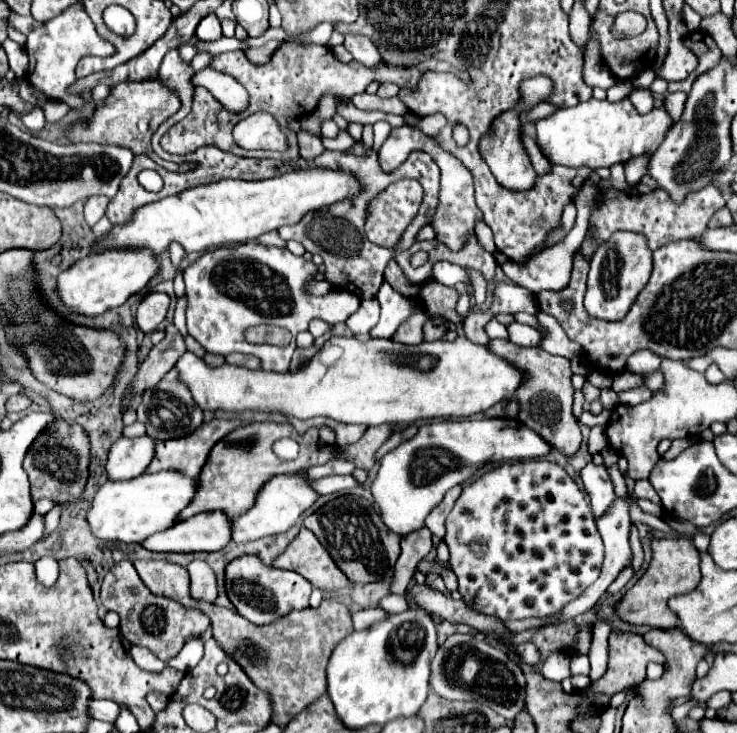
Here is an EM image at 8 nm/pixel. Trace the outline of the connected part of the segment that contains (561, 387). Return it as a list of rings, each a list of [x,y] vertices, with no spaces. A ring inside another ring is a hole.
[[[492,339],[488,349],[512,365],[520,367],[522,371],[528,371],[528,383],[524,383],[518,389],[518,403],[520,403],[520,421],[540,433],[552,447],[562,451],[564,455],[574,455],[580,447],[582,435],[578,427],[578,419],[572,413],[572,403],[574,403],[574,387],[570,383],[572,371],[570,371],[570,361],[566,357],[556,357],[546,353],[544,349],[534,349],[534,347],[520,347],[512,341],[506,339]]]

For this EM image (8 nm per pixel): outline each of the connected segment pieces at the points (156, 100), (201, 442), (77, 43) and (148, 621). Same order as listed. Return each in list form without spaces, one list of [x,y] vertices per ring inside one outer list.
[[[148,79],[148,81],[138,81],[138,83],[118,83],[112,87],[108,99],[100,105],[100,109],[94,111],[94,117],[88,123],[76,123],[68,131],[68,137],[76,143],[110,143],[110,145],[124,145],[134,151],[134,155],[148,155],[154,159],[158,165],[170,169],[170,171],[192,171],[196,165],[184,163],[184,165],[174,165],[164,159],[160,159],[152,147],[150,147],[150,137],[156,131],[156,127],[166,121],[170,115],[174,115],[180,109],[180,99],[178,93],[170,87],[166,87],[160,79]]]
[[[212,419],[204,421],[196,433],[190,433],[188,437],[180,437],[176,441],[158,441],[156,443],[156,455],[146,469],[148,473],[156,473],[160,469],[178,469],[190,477],[198,477],[210,449],[230,431],[240,427],[240,419]]]
[[[80,3],[68,7],[60,17],[50,19],[48,23],[44,23],[42,27],[34,29],[32,33],[28,33],[28,41],[24,45],[28,59],[30,59],[30,67],[26,73],[26,81],[36,87],[40,93],[44,93],[48,99],[58,99],[68,103],[72,109],[82,109],[84,107],[84,99],[80,95],[68,95],[66,89],[70,85],[76,83],[76,63],[86,57],[86,55],[98,55],[98,57],[110,57],[114,53],[112,43],[104,41],[94,23],[90,21],[90,17],[86,15],[86,11],[80,7]]]
[[[120,561],[108,571],[102,583],[100,599],[106,609],[120,615],[120,631],[124,639],[132,645],[148,647],[162,661],[176,657],[190,633],[204,633],[210,625],[208,617],[200,609],[186,609],[174,599],[152,595],[130,561]]]

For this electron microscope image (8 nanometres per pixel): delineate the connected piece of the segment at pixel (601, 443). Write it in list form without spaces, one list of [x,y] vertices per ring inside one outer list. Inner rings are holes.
[[[592,427],[587,446],[590,455],[599,453],[602,449],[608,447],[608,439],[606,439],[606,433],[604,433],[604,427]]]

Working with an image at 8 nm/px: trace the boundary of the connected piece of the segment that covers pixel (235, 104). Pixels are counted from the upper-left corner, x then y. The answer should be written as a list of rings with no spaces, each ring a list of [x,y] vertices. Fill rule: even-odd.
[[[206,67],[196,73],[194,83],[206,87],[230,113],[242,113],[248,109],[248,91],[232,75]]]

